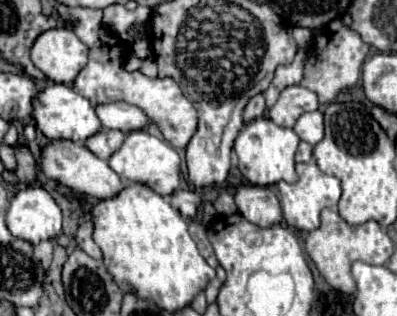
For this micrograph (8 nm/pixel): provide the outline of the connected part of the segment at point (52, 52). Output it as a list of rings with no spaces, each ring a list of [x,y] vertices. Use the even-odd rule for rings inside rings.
[[[54,27],[34,41],[32,63],[54,83],[72,83],[88,63],[88,45],[84,45],[74,31]]]

